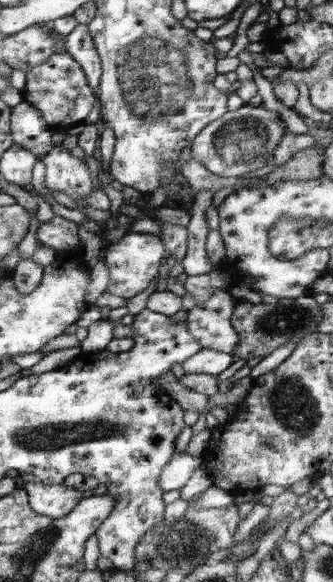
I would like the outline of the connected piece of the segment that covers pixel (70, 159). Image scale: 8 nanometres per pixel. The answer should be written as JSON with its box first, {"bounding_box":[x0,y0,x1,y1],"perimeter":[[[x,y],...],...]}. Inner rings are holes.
{"bounding_box":[41,145,94,206],"perimeter":[[[61,145],[47,152],[41,161],[46,165],[45,186],[49,190],[65,192],[79,206],[87,206],[83,198],[94,188],[84,158],[74,157]]]}

